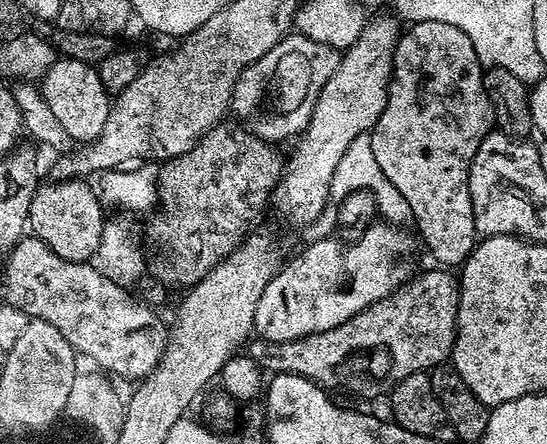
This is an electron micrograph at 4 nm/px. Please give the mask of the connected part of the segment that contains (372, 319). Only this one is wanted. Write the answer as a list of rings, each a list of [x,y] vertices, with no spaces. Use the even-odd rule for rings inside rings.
[[[432,267],[429,273],[421,277],[413,276],[393,289],[389,297],[383,297],[368,305],[361,313],[356,313],[346,323],[333,329],[311,333],[293,341],[278,341],[267,346],[268,365],[273,374],[297,373],[300,377],[310,379],[315,385],[352,385],[356,393],[364,389],[368,397],[379,393],[387,394],[402,379],[415,373],[440,367],[452,356],[452,344],[456,338],[456,316],[460,307],[460,286],[451,272],[440,267]]]

